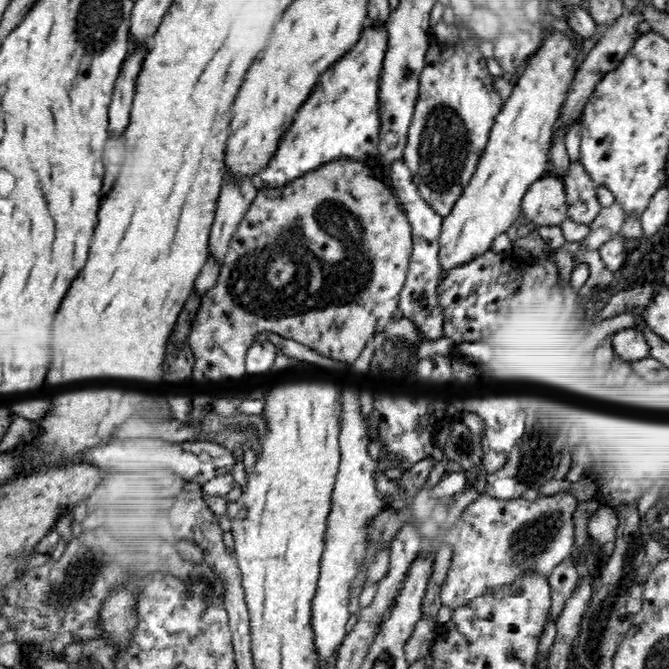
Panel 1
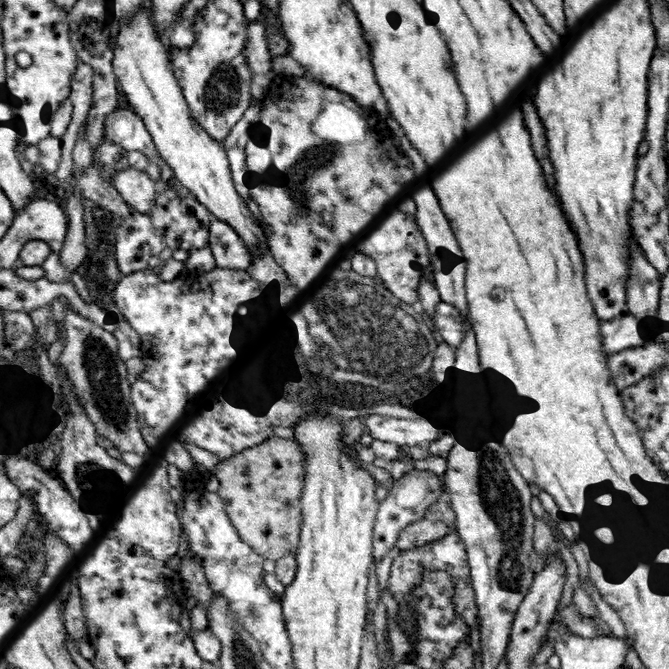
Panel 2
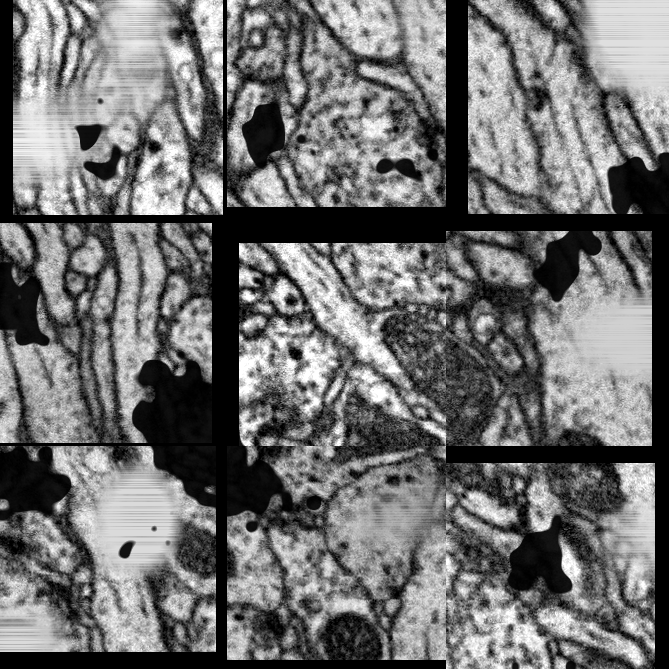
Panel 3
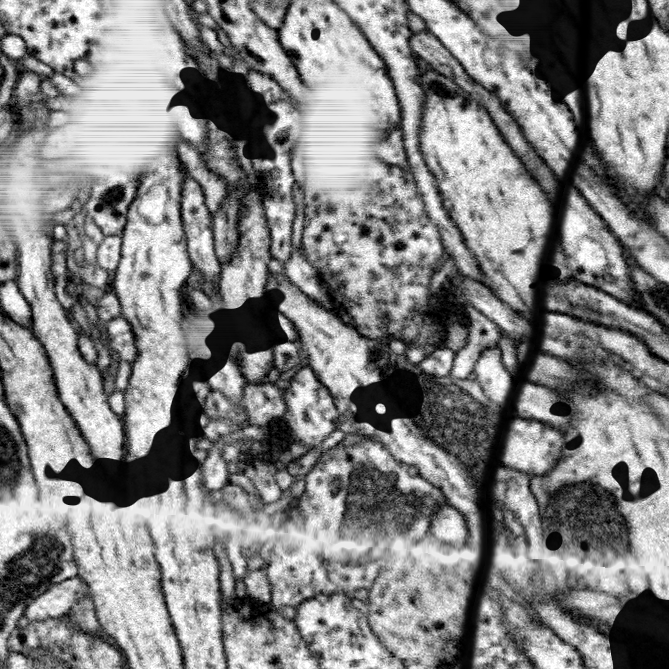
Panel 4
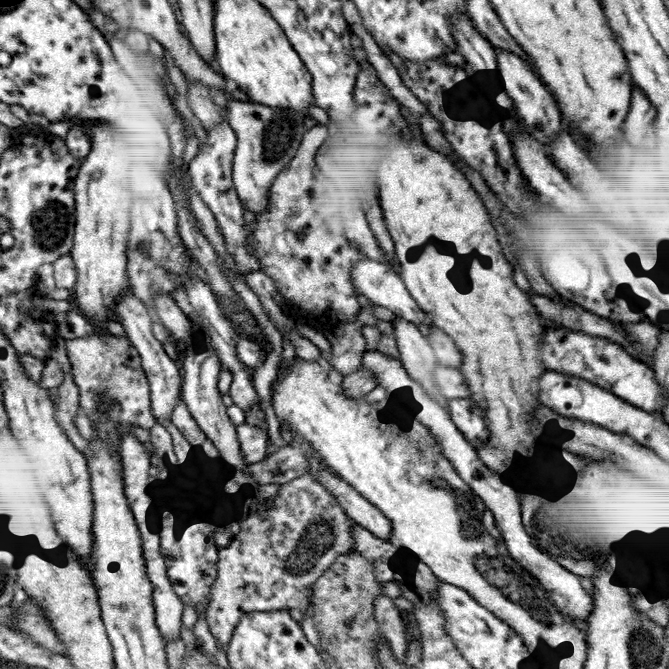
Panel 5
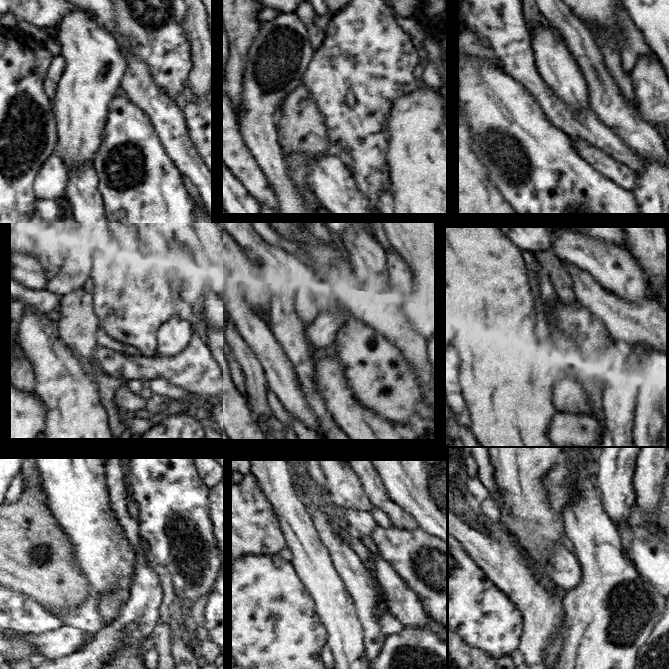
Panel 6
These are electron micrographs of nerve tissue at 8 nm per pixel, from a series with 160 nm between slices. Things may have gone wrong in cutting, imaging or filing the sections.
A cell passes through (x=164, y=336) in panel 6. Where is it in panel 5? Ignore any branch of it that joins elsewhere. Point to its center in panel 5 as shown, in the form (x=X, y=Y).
(x=132, y=313)

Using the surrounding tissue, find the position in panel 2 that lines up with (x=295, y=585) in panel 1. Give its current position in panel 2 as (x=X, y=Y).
(x=322, y=539)

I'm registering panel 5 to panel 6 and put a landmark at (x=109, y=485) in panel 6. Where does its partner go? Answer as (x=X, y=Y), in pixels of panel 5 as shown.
(x=119, y=550)

